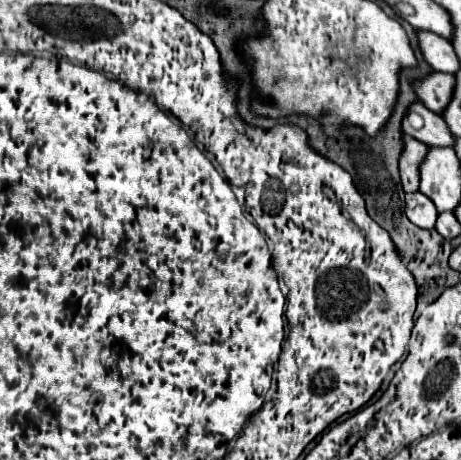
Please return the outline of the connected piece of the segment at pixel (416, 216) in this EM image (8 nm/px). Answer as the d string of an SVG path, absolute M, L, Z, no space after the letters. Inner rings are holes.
M414 192L406 194L406 216L412 224L432 230L438 218L438 210L430 202L430 198L426 198L422 192Z

